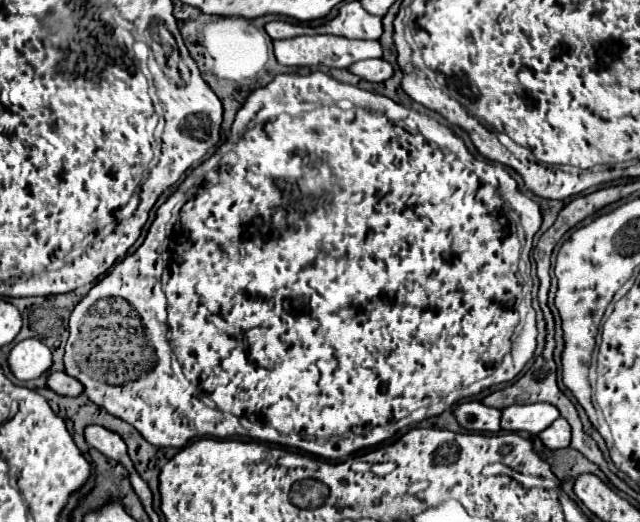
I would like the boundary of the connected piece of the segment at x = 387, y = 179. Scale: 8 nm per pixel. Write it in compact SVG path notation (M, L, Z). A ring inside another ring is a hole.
M315 71L315 73L309 73L309 75L305 75L305 77L303 77L303 75L295 75L295 74L294 74L294 73L290 73L290 74L278 74L278 75L277 75L277 76L275 76L275 78L274 78L274 79L273 79L273 80L272 80L272 81L271 81L271 82L270 82L270 83L269 83L269 84L268 84L268 85L266 85L266 86L265 86L265 87L261 87L261 88L258 88L258 89L256 89L256 90L254 90L254 91L252 91L252 92L251 92L251 93L250 93L250 94L249 94L249 96L248 96L248 97L247 97L247 99L246 99L246 100L245 100L245 102L244 102L244 104L243 104L243 106L242 106L242 107L241 107L241 108L240 108L240 109L239 109L239 111L237 111L237 114L236 114L236 116L235 116L235 120L234 120L234 122L233 122L233 124L232 124L232 126L231 126L231 129L230 129L230 132L229 132L229 134L228 134L228 135L227 135L227 136L226 136L226 141L225 141L225 143L223 143L223 145L221 145L221 147L219 147L219 149L217 149L217 151L215 151L215 153L213 153L213 155L211 155L211 157L209 157L209 161L207 161L207 163L205 163L205 165L199 165L199 167L195 167L195 169L193 169L193 171L191 171L191 173L189 173L189 175L187 175L187 177L185 177L185 181L183 181L183 183L181 183L181 184L180 184L180 185L179 185L179 187L178 187L178 188L177 188L177 190L176 190L176 191L175 191L175 193L174 193L174 194L173 194L173 195L172 195L172 196L171 196L171 197L170 197L170 198L169 198L169 199L168 199L168 200L167 200L167 201L166 201L166 202L165 202L165 203L164 203L164 204L163 204L163 205L161 205L161 206L160 206L160 207L159 207L159 209L158 209L158 210L157 210L157 212L156 212L156 217L155 217L155 220L154 220L154 221L153 221L153 223L152 223L152 225L151 225L151 226L150 226L150 228L149 228L149 231L148 231L148 233L147 233L147 237L145 237L145 241L143 241L143 245L141 245L141 247L139 247L139 249L137 249L137 251L135 251L135 253L131 253L131 255L125 255L125 257L123 257L123 259L121 259L121 261L119 261L119 263L117 263L117 265L115 265L115 269L113 269L113 271L111 271L111 273L109 273L109 275L105 275L105 277L103 277L103 279L101 279L101 281L97 281L97 285L95 285L95 287L93 287L93 289L91 289L91 291L89 291L89 293L87 293L87 295L85 295L85 297L83 297L83 299L81 299L81 301L79 301L79 303L77 303L77 307L75 307L75 309L73 309L73 313L71 313L71 319L69 319L69 339L67 339L67 345L65 345L65 371L67 371L67 373L69 373L69 375L71 375L71 377L75 377L75 379L79 379L79 381L81 381L81 383L83 383L83 387L85 387L85 395L87 395L87 397L89 397L89 399L91 399L91 401L93 401L93 403L97 403L97 405L99 405L99 407L103 407L103 409L107 409L107 411L109 411L109 413L111 413L111 415L115 415L115 417L119 417L119 419L123 419L123 421L127 421L127 423L131 423L131 425L133 425L133 427L135 427L135 429L137 429L137 431L139 431L139 433L141 433L141 435L143 435L143 437L145 437L145 439L147 439L147 441L149 441L149 443L151 443L151 445L157 445L157 447L175 447L175 448L182 448L182 447L185 447L185 445L187 445L187 443L189 443L189 441L193 441L193 439L199 439L199 437L217 437L217 439L225 439L225 437L233 437L233 435L245 435L245 437L251 437L251 439L257 439L257 441L267 441L267 443L279 443L279 445L285 445L285 447L295 447L295 449L301 449L301 451L302 451L302 452L304 452L304 453L305 453L305 452L307 452L307 453L309 453L309 454L311 454L311 455L314 455L314 456L316 456L316 457L319 457L319 458L323 458L323 459L325 459L325 460L331 460L331 461L335 461L335 460L337 460L337 461L338 461L338 460L341 460L341 459L344 459L344 458L346 458L346 457L347 457L347 455L351 455L351 453L355 453L355 451L359 451L359 449L365 449L365 447L375 447L375 446L377 446L377 445L379 445L379 443L383 443L383 441L387 441L387 439L391 439L391 437L393 437L393 435L395 435L395 433L397 433L397 432L398 432L398 431L399 431L399 430L400 430L400 429L402 429L402 428L405 428L405 427L415 427L415 426L416 426L416 425L417 425L417 424L418 424L418 423L420 423L420 422L421 422L421 421L422 421L422 420L423 420L423 419L425 419L425 418L427 418L427 417L429 417L429 416L433 416L433 417L435 417L435 415L441 415L441 413L443 413L443 411L445 411L445 409L449 409L449 407L453 407L453 405L455 405L455 403L458 403L458 401L460 401L460 400L462 400L462 399L464 399L464 398L468 398L468 397L472 397L472 396L474 396L474 395L476 395L476 394L478 394L478 393L480 393L480 392L481 392L481 391L483 391L483 390L485 390L485 389L488 389L488 388L490 388L490 387L491 387L491 386L493 386L493 385L494 385L494 384L501 384L501 383L505 383L505 382L509 382L509 381L511 381L511 379L513 379L513 377L515 377L515 375L517 375L517 373L519 373L519 371L521 371L521 369L523 369L523 367L525 367L525 365L527 365L527 361L529 361L529 359L531 359L531 357L533 357L533 353L535 353L535 347L537 347L537 323L536 323L536 312L535 312L535 310L534 310L534 308L533 308L533 307L532 307L532 306L531 306L531 305L532 305L532 287L533 287L533 279L532 279L532 276L531 276L531 264L530 264L530 261L529 261L529 260L530 260L530 254L531 254L531 251L532 251L532 248L533 248L533 242L531 242L531 241L533 241L533 235L535 235L535 233L537 233L537 231L539 231L539 227L541 227L541 223L543 223L543 215L541 215L541 209L539 209L539 205L537 205L537 203L535 203L535 201L533 201L533 199L529 199L529 197L527 197L527 195L525 195L525 193L521 193L521 191L519 191L519 187L517 187L517 183L515 183L515 179L513 179L513 177L511 177L511 175L509 175L509 173L507 173L507 171L505 171L505 168L504 168L504 166L502 166L502 165L497 165L497 164L495 164L495 163L491 163L491 162L489 162L489 161L486 161L486 160L478 160L478 159L476 159L476 158L475 158L475 157L474 157L474 156L473 156L473 155L472 155L472 154L471 154L471 153L469 153L469 150L468 150L468 149L467 149L467 147L466 147L466 145L465 145L465 143L464 143L464 142L463 142L463 141L462 141L462 139L460 139L460 138L459 138L459 137L458 137L458 136L456 136L456 135L455 135L455 134L454 134L454 133L453 133L453 132L452 132L452 130L451 130L451 129L450 129L450 128L449 128L449 126L446 126L446 125L443 125L443 124L440 124L440 123L439 123L439 121L435 121L435 119L433 119L433 117L429 117L429 115L423 115L423 113L419 113L419 111L413 111L413 109L407 109L407 107L403 107L403 105L397 105L397 103L395 103L395 101L391 101L391 99L387 99L387 97L385 97L385 96L383 96L383 95L380 95L380 94L378 94L378 93L373 93L373 92L370 92L370 91L366 91L366 90L363 90L363 89L360 89L360 88L359 88L359 87L357 87L357 86L355 86L355 85L351 85L351 84L347 84L347 83L339 83L339 81L335 81L335 79L333 79L333 77L331 77L331 75L327 75L327 73L323 73L323 71ZM498 189L499 189L499 191L501 191L501 195L503 195L503 199L507 199L507 201L509 201L509 203L511 203L511 205L513 205L513 209L515 209L515 213L517 213L517 215L521 215L521 225L523 225L523 228L522 228L522 227L521 227L521 226L520 226L520 224L519 224L519 223L518 223L518 222L517 222L517 224L516 224L516 225L515 225L515 223L512 223L512 219L511 219L511 218L510 218L510 217L509 217L509 216L508 216L508 215L507 215L507 213L504 213L504 211L503 211L503 210L507 210L507 209L505 209L505 207L504 207L504 205L505 205L505 203L504 203L504 201L503 201L503 199L502 199L502 198L501 198L501 195L499 195L499 191L498 191Z

